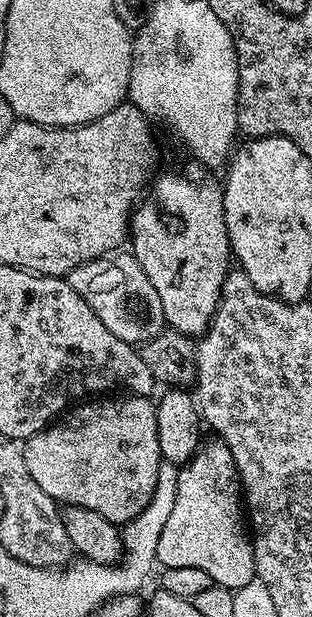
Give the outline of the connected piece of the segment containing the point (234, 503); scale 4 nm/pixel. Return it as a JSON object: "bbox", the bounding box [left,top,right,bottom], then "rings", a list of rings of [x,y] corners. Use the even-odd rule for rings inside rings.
{"bbox":[156,437,257,589],"rings":[[[216,437],[206,438],[196,453],[178,470],[175,505],[171,508],[167,525],[163,525],[163,533],[159,533],[156,562],[161,565],[184,565],[191,569],[203,569],[203,573],[207,573],[207,577],[211,577],[218,587],[236,589],[247,585],[256,576],[257,566],[253,556],[251,531],[246,519],[247,515],[243,510],[243,488],[241,478],[237,476],[235,457],[231,457],[231,449],[227,449],[223,440]]]}

